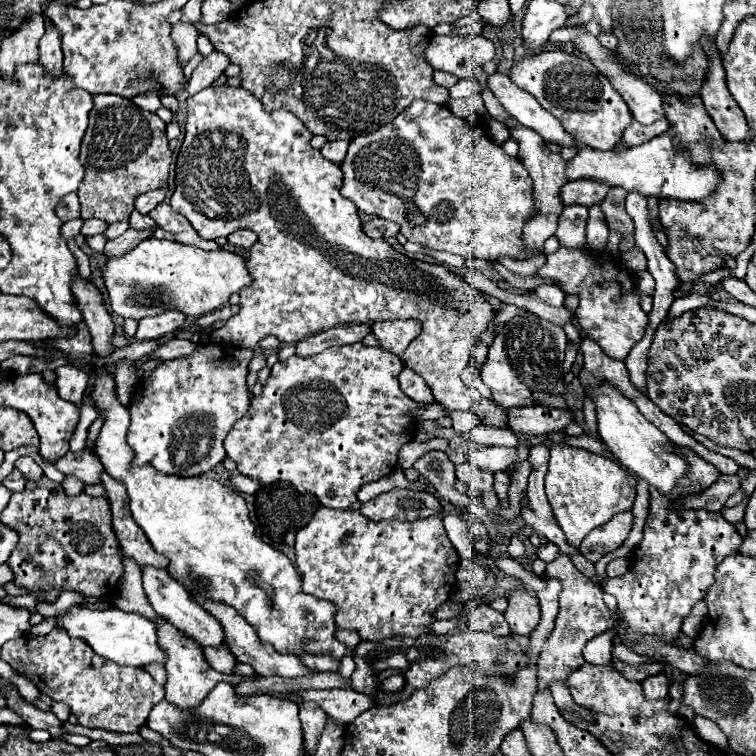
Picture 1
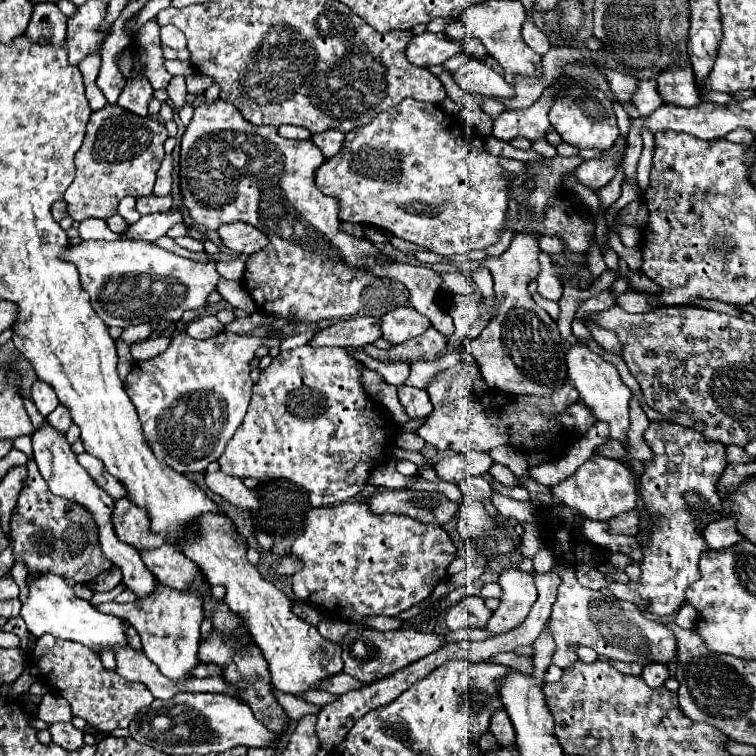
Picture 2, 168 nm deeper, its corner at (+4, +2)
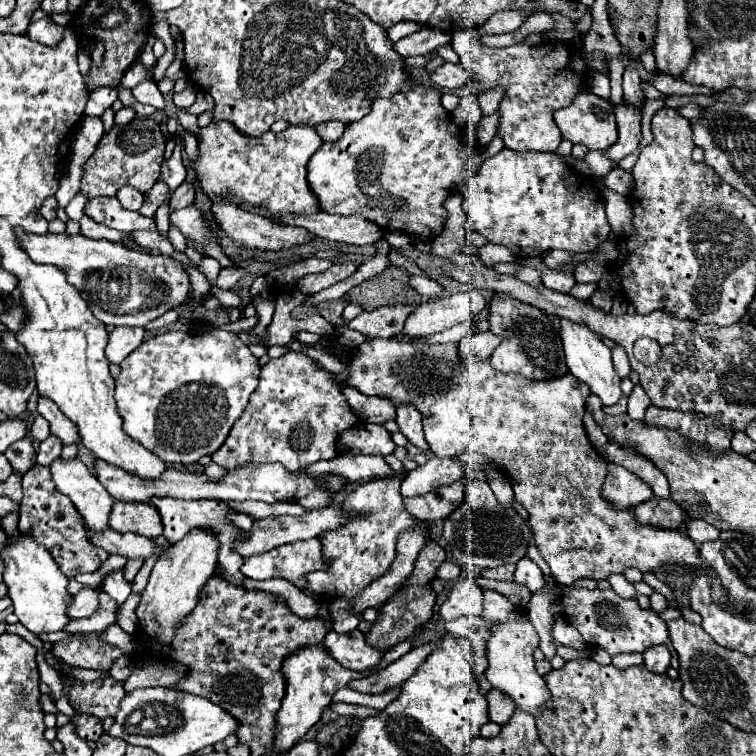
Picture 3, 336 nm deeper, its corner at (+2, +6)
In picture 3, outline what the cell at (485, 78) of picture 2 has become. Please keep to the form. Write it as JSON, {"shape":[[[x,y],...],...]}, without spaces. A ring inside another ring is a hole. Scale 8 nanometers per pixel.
{"shape":[[[443,64],[439,70],[435,70],[435,72],[431,74],[431,80],[433,80],[437,86],[455,90],[455,88],[459,88],[459,86],[469,84],[471,74],[469,74],[461,64]]]}

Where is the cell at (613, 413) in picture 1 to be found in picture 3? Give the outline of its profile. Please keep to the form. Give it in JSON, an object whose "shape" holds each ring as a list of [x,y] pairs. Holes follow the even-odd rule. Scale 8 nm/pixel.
{"shape":[[[561,320],[561,340],[563,340],[563,350],[565,350],[565,362],[571,370],[571,374],[579,382],[585,382],[591,388],[591,394],[601,398],[603,406],[617,404],[623,398],[621,378],[613,370],[611,350],[601,342],[601,336],[583,324],[577,324],[571,320]]]}

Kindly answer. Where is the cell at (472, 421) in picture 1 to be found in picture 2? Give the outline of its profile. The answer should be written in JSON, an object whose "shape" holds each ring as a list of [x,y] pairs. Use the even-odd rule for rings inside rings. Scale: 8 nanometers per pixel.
{"shape":[[[465,354],[457,366],[443,370],[437,382],[431,382],[427,386],[427,394],[433,402],[433,406],[443,406],[447,402],[455,402],[457,398],[465,398],[473,390],[473,382],[481,380],[479,368],[469,366],[469,362],[475,360],[471,354]]]}

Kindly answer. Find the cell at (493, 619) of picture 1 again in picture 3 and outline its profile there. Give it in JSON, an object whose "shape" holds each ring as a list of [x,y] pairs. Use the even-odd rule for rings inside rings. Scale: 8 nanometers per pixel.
{"shape":[[[461,580],[451,588],[439,612],[445,622],[461,616],[479,616],[483,614],[483,590],[473,580]]]}

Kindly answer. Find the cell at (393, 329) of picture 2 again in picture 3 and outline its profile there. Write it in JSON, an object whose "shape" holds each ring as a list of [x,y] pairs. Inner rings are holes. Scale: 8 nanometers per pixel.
{"shape":[[[465,290],[453,296],[423,302],[405,320],[403,334],[409,338],[419,338],[429,336],[433,332],[443,332],[445,328],[451,328],[459,322],[477,316],[485,308],[485,304],[487,302],[483,294],[477,290]]]}

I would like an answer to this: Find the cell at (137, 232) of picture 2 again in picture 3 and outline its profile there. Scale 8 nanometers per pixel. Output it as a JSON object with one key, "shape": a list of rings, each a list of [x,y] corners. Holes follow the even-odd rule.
{"shape":[[[183,182],[183,184],[171,194],[171,200],[169,200],[169,212],[191,206],[191,204],[193,204],[193,194],[195,194],[195,192],[193,192],[193,184]]]}

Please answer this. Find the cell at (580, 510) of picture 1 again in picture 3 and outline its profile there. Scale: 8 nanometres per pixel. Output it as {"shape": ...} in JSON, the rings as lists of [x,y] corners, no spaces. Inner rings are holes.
{"shape":[[[607,462],[607,476],[601,494],[617,510],[635,508],[653,496],[651,488],[639,476],[613,462]]]}

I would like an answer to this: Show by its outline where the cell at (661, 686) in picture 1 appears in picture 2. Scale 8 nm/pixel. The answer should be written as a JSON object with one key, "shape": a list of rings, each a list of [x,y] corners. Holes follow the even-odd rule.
{"shape":[[[651,662],[649,666],[643,666],[643,672],[641,672],[641,678],[645,680],[645,684],[649,688],[659,688],[665,684],[665,680],[669,678],[669,670],[665,664],[661,662]]]}

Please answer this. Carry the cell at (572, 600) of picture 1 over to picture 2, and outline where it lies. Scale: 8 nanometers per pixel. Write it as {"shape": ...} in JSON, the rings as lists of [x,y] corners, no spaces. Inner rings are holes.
{"shape":[[[559,570],[561,586],[559,594],[551,612],[551,632],[557,644],[557,650],[553,654],[553,664],[562,670],[573,666],[575,652],[571,646],[583,644],[593,648],[597,654],[607,656],[609,660],[621,660],[621,662],[637,662],[641,666],[649,662],[671,662],[677,656],[677,642],[673,632],[653,618],[645,616],[641,610],[637,610],[635,604],[623,602],[615,596],[605,596],[603,592],[587,590],[583,588],[573,570]]]}

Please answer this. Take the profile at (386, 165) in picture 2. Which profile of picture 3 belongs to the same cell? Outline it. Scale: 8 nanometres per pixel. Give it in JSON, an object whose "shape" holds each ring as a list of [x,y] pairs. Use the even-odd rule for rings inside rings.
{"shape":[[[417,86],[415,90],[399,92],[391,98],[377,98],[363,120],[349,124],[337,142],[323,144],[307,164],[307,182],[319,198],[323,212],[343,216],[359,214],[383,230],[435,240],[447,228],[449,216],[445,202],[467,176],[467,158],[469,148],[463,146],[457,124],[453,124],[451,114],[441,106],[441,92],[437,88]]]}

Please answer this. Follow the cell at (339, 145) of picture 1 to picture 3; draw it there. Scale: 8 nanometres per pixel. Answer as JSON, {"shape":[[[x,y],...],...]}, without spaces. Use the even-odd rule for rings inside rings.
{"shape":[[[323,122],[315,130],[317,130],[317,134],[321,136],[323,142],[335,142],[343,136],[345,124],[341,124],[341,122]]]}

